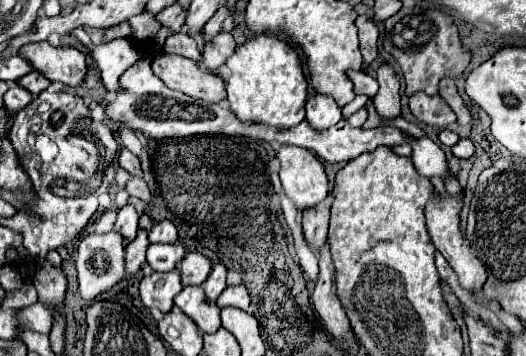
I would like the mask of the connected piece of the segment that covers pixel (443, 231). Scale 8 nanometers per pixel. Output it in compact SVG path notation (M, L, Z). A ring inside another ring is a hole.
M432 178L432 184L438 192L438 198L428 202L426 206L426 224L428 224L428 232L432 236L434 246L442 252L442 256L448 260L448 264L452 266L452 270L458 274L458 282L464 290L472 292L472 294L480 294L482 286L486 282L486 268L484 264L470 252L468 246L464 246L464 238L460 236L460 208L462 208L462 200L458 198L450 198L444 192L444 184L438 178Z

